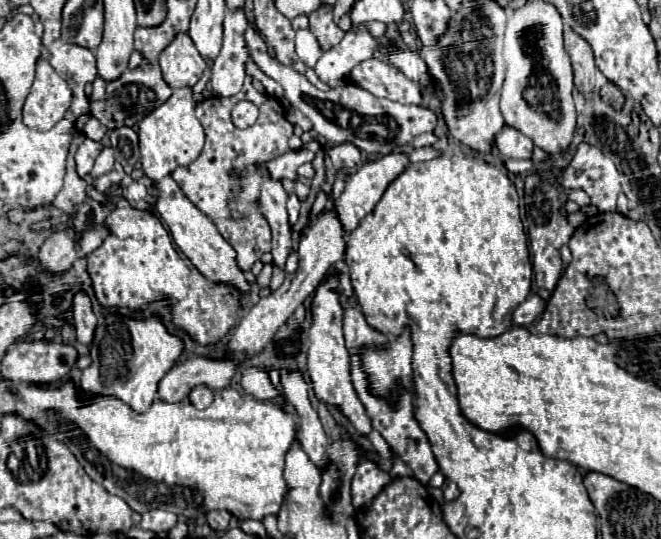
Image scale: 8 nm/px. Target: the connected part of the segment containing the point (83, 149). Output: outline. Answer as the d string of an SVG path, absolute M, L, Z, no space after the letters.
M85 139L79 147L77 147L77 153L75 153L75 163L77 163L77 173L79 175L87 175L93 167L93 161L95 157L99 155L101 151L101 143L97 141L91 141L91 139Z

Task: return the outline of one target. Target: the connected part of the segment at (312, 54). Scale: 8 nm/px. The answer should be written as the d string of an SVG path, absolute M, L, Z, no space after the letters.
M299 29L297 31L297 37L295 37L295 53L309 67L313 67L317 63L317 59L321 57L319 43L315 41L311 29Z

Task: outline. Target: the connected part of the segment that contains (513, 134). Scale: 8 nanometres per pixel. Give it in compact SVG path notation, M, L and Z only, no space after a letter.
M503 127L495 137L495 145L507 159L529 159L533 151L533 141L513 127Z

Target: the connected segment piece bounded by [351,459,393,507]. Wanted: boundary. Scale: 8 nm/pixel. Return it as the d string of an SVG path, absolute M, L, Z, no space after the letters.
M367 459L367 461L359 463L359 469L357 469L357 473L355 473L353 481L351 481L353 505L361 507L369 499L373 499L391 481L393 481L391 473L379 469L379 465L375 461Z

